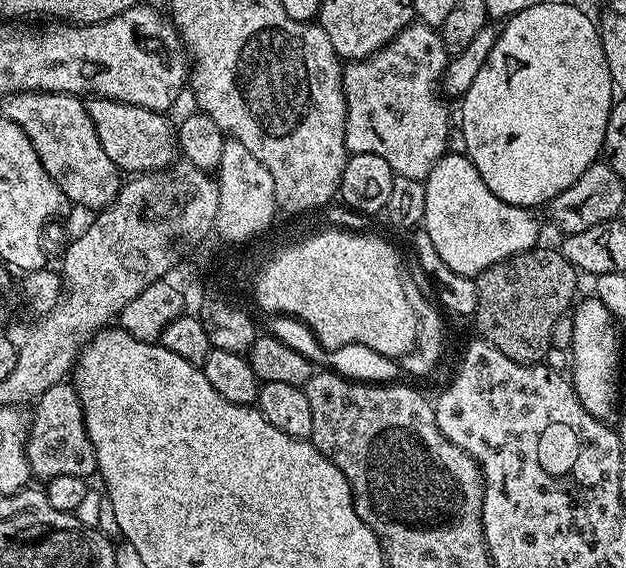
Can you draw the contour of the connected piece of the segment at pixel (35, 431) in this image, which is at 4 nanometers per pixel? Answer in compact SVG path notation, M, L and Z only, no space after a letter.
M62 382L51 386L47 394L43 394L35 401L25 453L29 459L30 473L34 477L42 476L42 481L45 482L59 478L63 474L89 478L97 472L97 459L91 446L91 438L87 434L83 406L72 383Z

